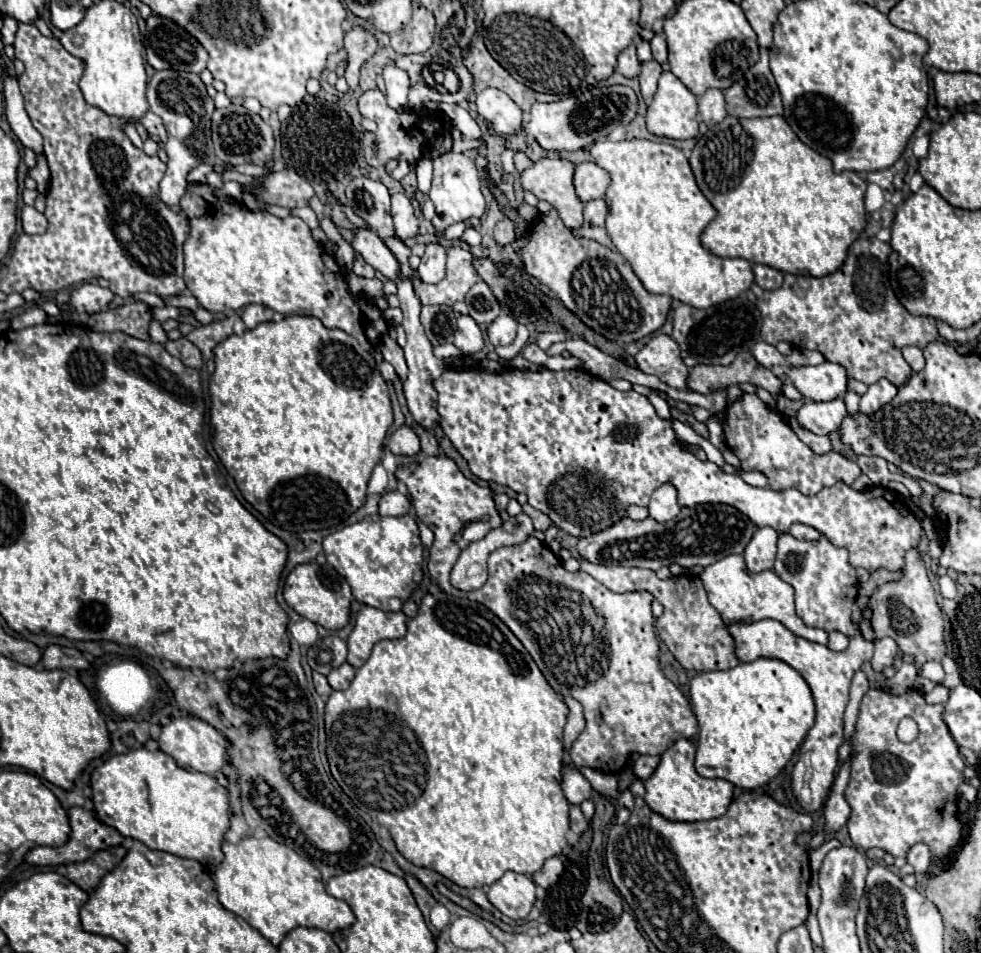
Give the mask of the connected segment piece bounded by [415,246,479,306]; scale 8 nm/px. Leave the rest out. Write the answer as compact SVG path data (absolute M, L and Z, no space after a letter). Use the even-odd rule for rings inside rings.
M451 246L447 250L447 276L439 284L425 284L415 280L415 290L421 304L455 304L463 300L469 288L479 280L479 274L473 268L471 252Z

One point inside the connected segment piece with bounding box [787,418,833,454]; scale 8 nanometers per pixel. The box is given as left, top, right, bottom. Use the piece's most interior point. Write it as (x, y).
(819, 444)

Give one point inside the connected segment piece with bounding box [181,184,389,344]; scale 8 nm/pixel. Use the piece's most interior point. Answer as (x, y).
(234, 257)

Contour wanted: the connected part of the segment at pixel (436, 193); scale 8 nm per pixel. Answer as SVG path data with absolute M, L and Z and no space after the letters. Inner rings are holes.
M447 152L439 158L433 160L433 184L431 184L431 192L429 198L435 204L437 216L431 220L437 232L443 232L449 224L455 222L463 222L471 216L481 218L485 212L485 198L481 194L481 180L479 180L479 172L477 166L471 158L467 158L465 154L457 154L457 152Z

